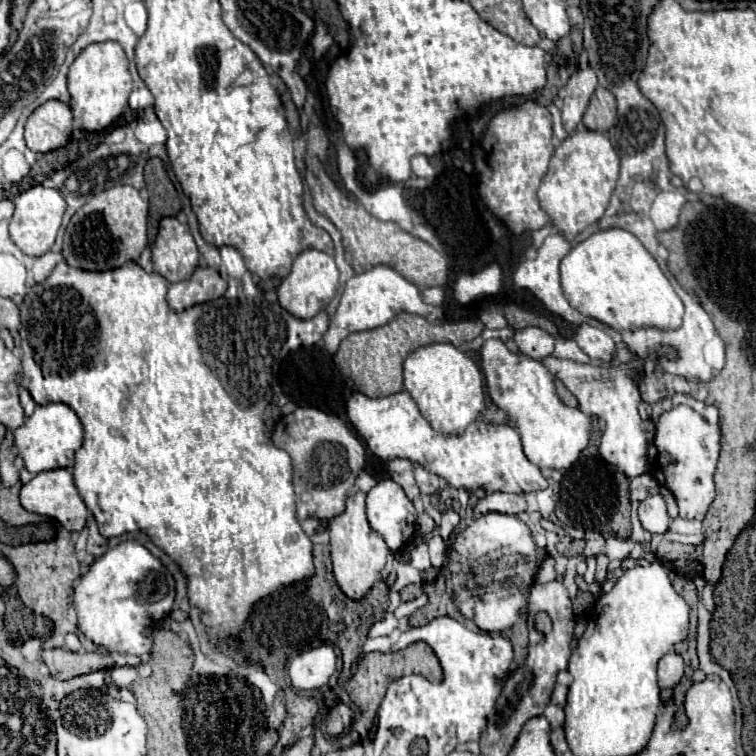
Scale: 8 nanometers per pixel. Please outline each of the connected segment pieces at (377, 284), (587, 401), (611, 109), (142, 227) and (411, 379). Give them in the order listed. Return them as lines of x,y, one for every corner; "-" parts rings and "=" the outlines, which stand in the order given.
374,266
374,268
370,268
362,274
356,274
344,286
340,304
338,304
338,308
336,308
332,320
330,320
330,326
324,334
324,346
330,354
334,354
338,350
340,342
348,334
384,326
388,320
392,320
400,312
414,312
414,314
420,314
420,316
428,318
430,322
436,322
436,320
444,318
440,306
430,306
430,304
422,302
422,298
418,294
418,288
412,282
404,280
390,266
=
618,342
614,348
614,358
608,364
582,364
574,360
556,360
554,374
564,382
564,386
576,396
580,410
604,420
606,424
606,448
600,448
600,456
618,466
628,478
648,472
648,440
642,432
640,406
640,382
646,372
648,358
634,354
628,344
=
598,86
584,112
584,126
588,130
606,132
614,124
614,118
616,118
614,94
608,88
=
114,186
100,192
72,216
64,234
64,260
82,270
112,270
128,260
136,262
148,244
146,218
148,200
142,200
136,188
=
428,344
404,362
404,388
418,404
422,416
440,434
462,434
484,410
484,384
478,366
452,344

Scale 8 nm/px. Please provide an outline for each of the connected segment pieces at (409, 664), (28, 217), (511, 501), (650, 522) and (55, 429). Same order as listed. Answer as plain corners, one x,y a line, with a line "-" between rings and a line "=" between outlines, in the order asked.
416,642
416,644
408,646
402,654
406,660
406,672
408,674
420,674
420,676
428,678
430,682
442,680
440,662
438,662
434,650
426,642
=
38,184
18,194
14,198
14,204
16,204
16,210
10,220
10,238
28,256
42,256
54,246
54,240
56,240
56,234
58,234
58,228
62,224
62,216
66,210
66,200
62,198
58,190
44,188
=
494,492
488,494
486,498
482,498
476,508
478,514
486,514
486,512
500,512
500,514
512,514
518,516
526,510
526,500
522,494
504,494
504,492
=
654,492
644,502
640,502
638,516
644,530
648,530
650,534
660,534
668,530
670,518
666,514
666,500
660,492
=
62,402
36,406
34,414
14,432
18,454
22,456
26,470
32,474
40,474
56,468
72,468
76,460
76,452
82,446
82,438
84,438
84,432
78,416
70,406

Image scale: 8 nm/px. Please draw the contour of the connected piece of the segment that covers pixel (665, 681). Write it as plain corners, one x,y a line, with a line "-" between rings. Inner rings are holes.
668,652
658,662
658,686
674,688
684,676
684,660
676,652

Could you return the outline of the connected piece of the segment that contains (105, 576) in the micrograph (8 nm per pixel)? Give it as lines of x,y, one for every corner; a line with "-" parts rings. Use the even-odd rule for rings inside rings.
126,540
96,558
90,570
76,582
74,608
78,612
78,628
108,652
148,654
152,640
144,636
144,630
170,614
174,596
176,582
168,568
144,544

